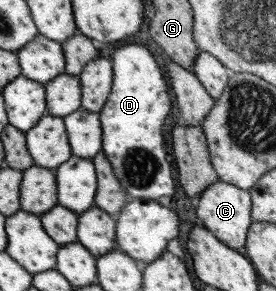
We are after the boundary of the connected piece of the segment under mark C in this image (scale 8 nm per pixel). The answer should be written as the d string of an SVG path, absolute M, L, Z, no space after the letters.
M217 178L194 200L194 210L197 219L201 219L204 228L209 230L215 238L227 247L242 252L245 236L247 236L247 230L252 221L249 215L251 199L248 191L243 191Z

